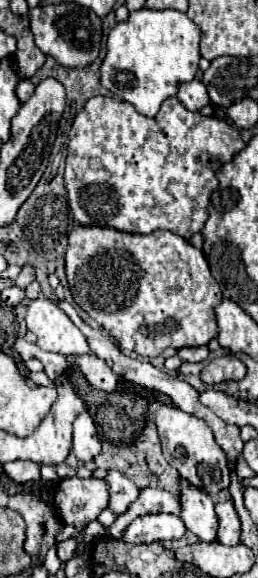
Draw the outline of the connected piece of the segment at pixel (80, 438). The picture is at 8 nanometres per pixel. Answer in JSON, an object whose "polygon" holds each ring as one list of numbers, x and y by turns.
{"polygon":[[86,408,74,420,74,454,80,464,84,464,100,454,98,430]]}

